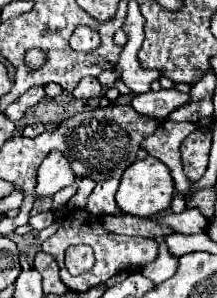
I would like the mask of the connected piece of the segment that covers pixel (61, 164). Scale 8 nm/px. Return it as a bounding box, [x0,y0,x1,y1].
[35,150,75,198]

